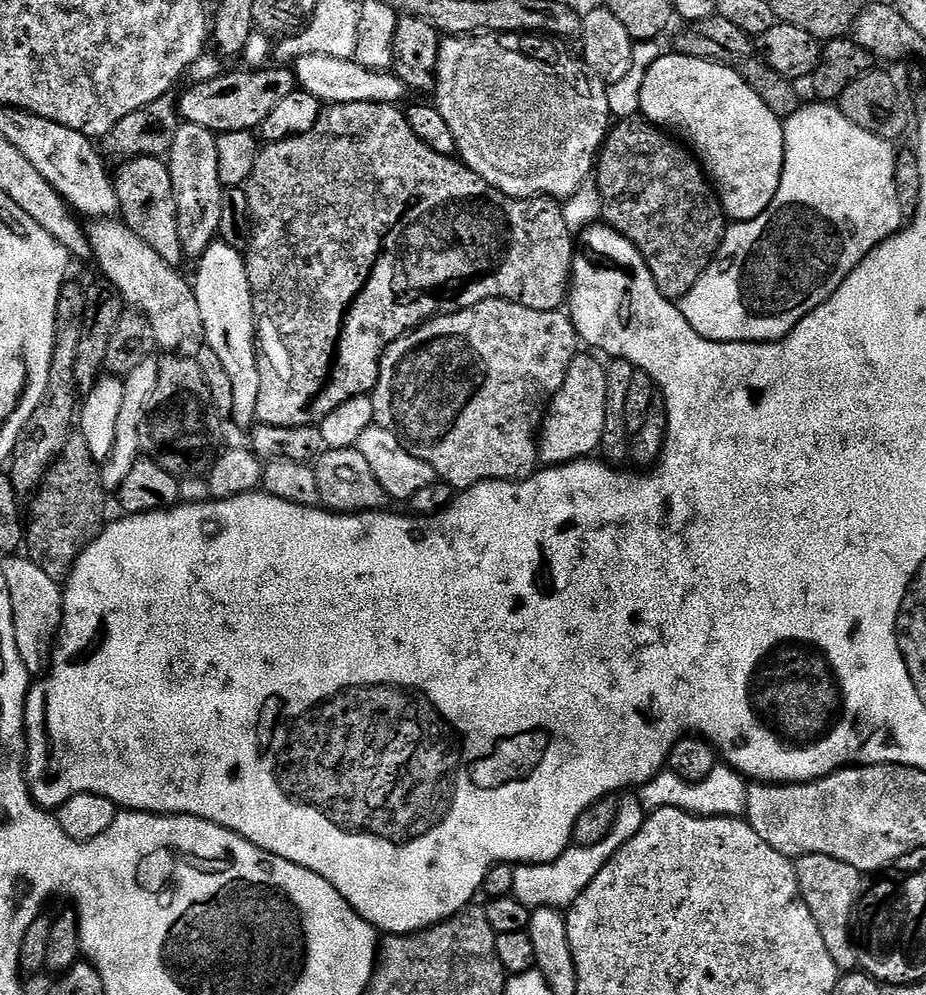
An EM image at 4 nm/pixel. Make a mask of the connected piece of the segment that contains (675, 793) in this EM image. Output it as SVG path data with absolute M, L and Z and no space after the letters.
M718 764L702 780L696 784L678 778L671 770L665 770L650 782L641 785L638 795L648 812L662 808L680 809L692 816L730 817L737 819L747 811L748 787L743 776L725 764Z

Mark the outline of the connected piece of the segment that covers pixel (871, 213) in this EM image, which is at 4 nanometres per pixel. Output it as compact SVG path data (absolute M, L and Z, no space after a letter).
M828 102L805 103L796 113L783 121L784 125L784 169L782 178L778 186L778 194L774 194L774 202L770 202L767 212L758 214L758 218L736 222L725 231L724 241L720 243L718 258L712 261L712 266L704 271L698 278L695 289L684 295L684 299L679 301L680 313L698 330L698 334L705 336L707 340L714 340L725 344L726 342L742 342L751 340L753 342L771 342L781 340L783 336L789 336L794 330L794 326L803 316L808 316L815 308L822 306L846 282L846 278L858 267L870 254L882 243L888 240L895 232L899 232L906 220L906 212L902 207L902 201L896 192L896 171L897 153L892 153L893 145L887 140L878 138L862 126L854 126L842 113L839 107Z

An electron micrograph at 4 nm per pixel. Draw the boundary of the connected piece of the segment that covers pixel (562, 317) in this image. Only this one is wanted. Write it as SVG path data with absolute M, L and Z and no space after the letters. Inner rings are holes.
M487 300L486 302L478 302L478 306L470 306L461 312L446 314L445 316L435 316L433 320L427 320L425 324L415 328L413 332L407 332L402 338L398 338L390 345L390 347L388 347L386 356L389 361L396 357L396 351L400 352L400 356L404 356L404 362L408 362L408 364L412 362L410 356L414 356L414 368L412 368L412 374L422 374L422 382L426 380L426 384L422 384L422 390L418 390L418 394L420 394L422 398L412 400L412 392L408 392L408 398L410 398L408 406L410 406L410 408L408 408L408 406L406 406L406 408L402 406L402 410L406 412L404 418L390 418L390 420L399 420L399 423L394 427L394 431L397 436L401 436L404 432L410 432L410 436L412 436L412 432L416 432L414 438L420 440L420 438L424 438L424 434L426 434L426 432L418 434L420 428L426 428L426 430L428 430L428 428L434 428L434 430L428 430L430 436L426 434L426 438L432 440L432 442L436 440L436 446L430 446L430 448L412 448L410 454L414 454L414 458L422 458L422 462L429 464L436 472L437 477L439 477L443 483L450 485L454 490L472 488L478 482L486 482L487 480L527 480L533 472L537 471L538 433L544 423L548 405L551 404L553 398L556 396L556 392L564 384L564 371L568 369L570 362L578 354L576 344L578 345L576 327L572 324L571 315L564 310L557 310L554 312L547 312L546 310L530 310L526 306L515 304L509 300ZM458 338L462 338L462 340L468 342L468 346L462 346L464 352L466 352L466 364L464 364L464 362L458 362L458 356L456 356L456 362L454 362L454 356L450 354L450 346L454 346L454 342L456 342L456 346L458 346ZM440 362L444 362L444 374L448 372L446 362L452 364L452 366L450 366L450 374L454 374L454 370L456 370L456 376L452 376L452 380L446 382L446 378L444 378L444 382L440 382L440 380L436 382L436 380L430 378L432 372L434 372L434 374L440 374L440 368L438 368ZM468 376L478 376L478 382L476 382L476 380L474 380L474 382L470 380L470 384L466 384L462 378L468 378Z

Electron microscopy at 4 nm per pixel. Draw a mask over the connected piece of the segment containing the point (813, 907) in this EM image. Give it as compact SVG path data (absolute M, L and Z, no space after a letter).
M826 854L801 856L795 866L800 899L806 902L810 914L814 914L814 922L818 930L822 930L822 942L826 942L834 966L844 974L857 971L856 946L852 943L851 930L852 912L862 888L862 874L854 866L846 866L846 862L838 862L838 858Z

